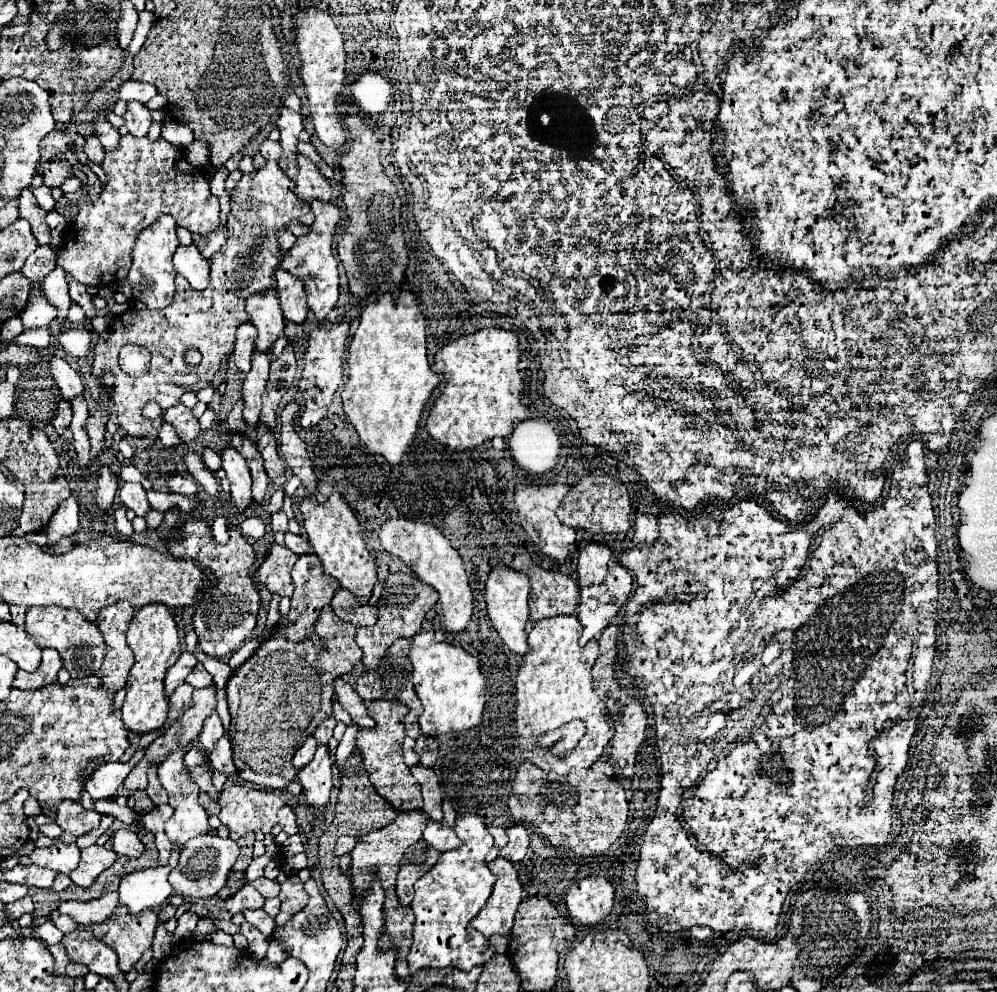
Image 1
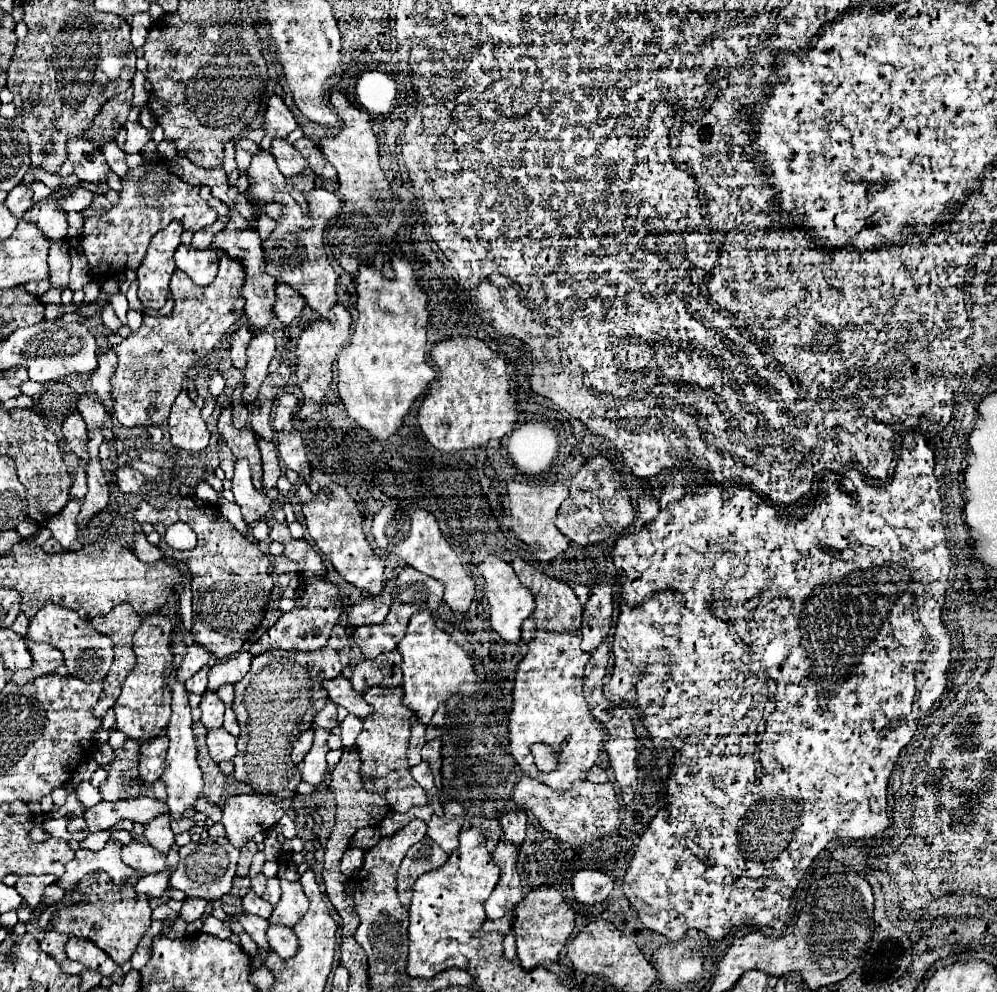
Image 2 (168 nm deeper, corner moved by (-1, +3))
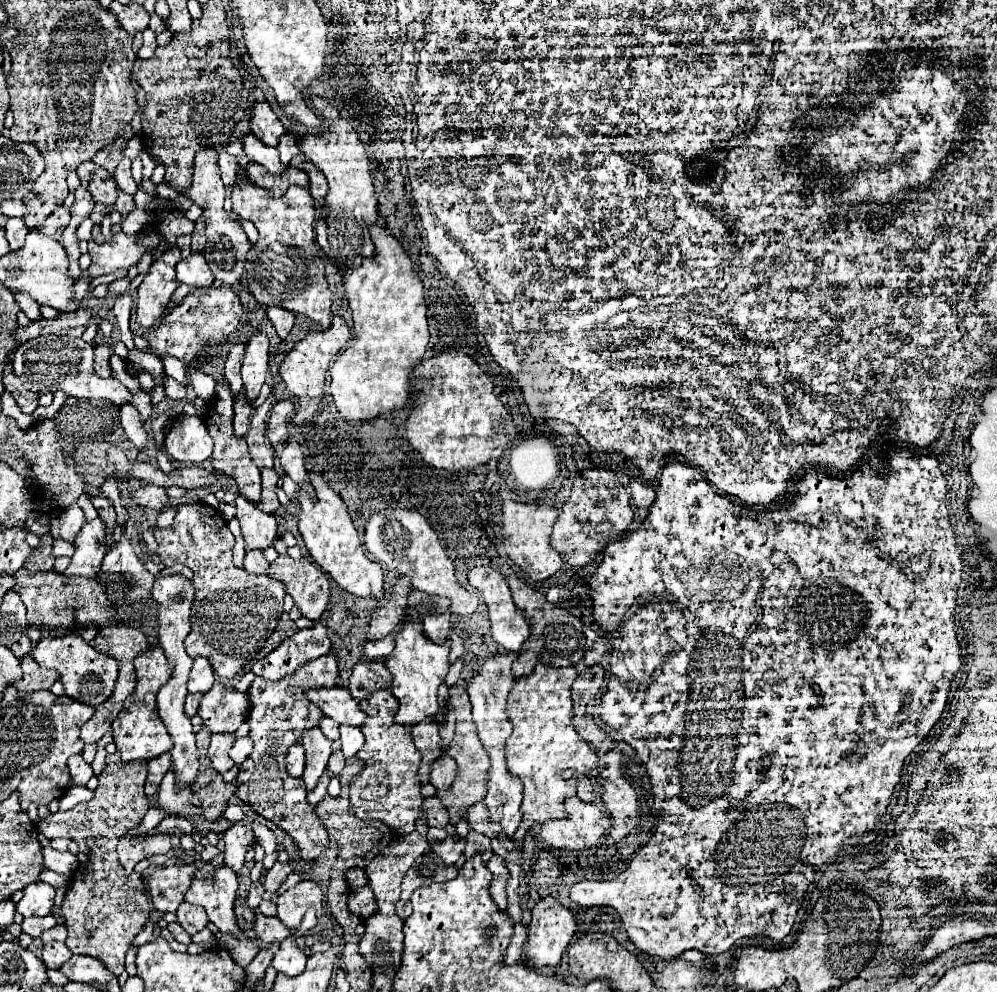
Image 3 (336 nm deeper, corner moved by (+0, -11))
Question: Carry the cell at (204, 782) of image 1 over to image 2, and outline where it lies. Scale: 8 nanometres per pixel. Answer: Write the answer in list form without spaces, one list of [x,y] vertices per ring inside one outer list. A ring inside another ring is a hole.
[[[194,722],[194,732],[196,734],[196,742],[198,742],[198,762],[202,768],[202,776],[204,776],[203,793],[208,798],[208,802],[219,804],[222,797],[222,788],[226,782],[226,774],[218,768],[218,764],[208,756],[208,748],[206,748],[206,728],[200,722]]]

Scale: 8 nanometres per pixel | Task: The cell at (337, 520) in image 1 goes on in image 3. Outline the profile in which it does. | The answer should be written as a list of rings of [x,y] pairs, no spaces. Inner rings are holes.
[[[323,480],[315,482],[315,500],[307,490],[299,490],[299,532],[307,552],[311,554],[313,562],[323,572],[327,572],[345,592],[361,598],[383,598],[383,570],[379,564],[367,560],[347,506]]]

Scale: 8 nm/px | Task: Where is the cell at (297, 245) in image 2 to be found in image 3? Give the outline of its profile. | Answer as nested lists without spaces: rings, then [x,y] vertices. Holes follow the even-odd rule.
[[[246,170],[239,174],[245,182],[233,187],[233,210],[251,220],[259,230],[253,256],[247,258],[247,280],[255,300],[263,306],[281,306],[295,314],[309,316],[321,328],[331,326],[331,290],[325,280],[323,262],[315,238],[315,206],[307,188],[289,186],[281,198],[271,198],[263,188],[249,182]],[[269,228],[269,230],[267,230]]]

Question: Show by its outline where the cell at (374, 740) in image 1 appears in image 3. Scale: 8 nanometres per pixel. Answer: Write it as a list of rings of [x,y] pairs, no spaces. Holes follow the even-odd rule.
[[[379,690],[369,694],[369,698],[361,700],[361,710],[367,714],[365,724],[361,726],[365,744],[357,752],[363,760],[363,770],[351,782],[351,804],[353,812],[359,818],[371,818],[385,822],[397,834],[409,834],[415,830],[417,820],[427,822],[427,814],[421,810],[421,784],[417,780],[417,770],[421,762],[421,754],[415,748],[411,734],[395,722],[397,698],[389,690]]]

